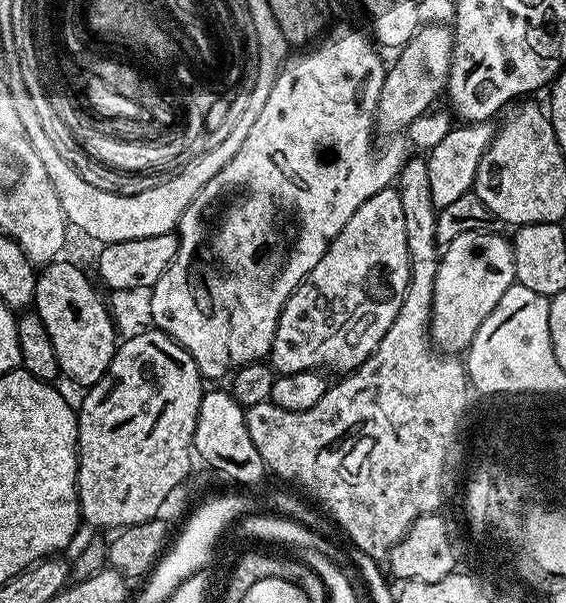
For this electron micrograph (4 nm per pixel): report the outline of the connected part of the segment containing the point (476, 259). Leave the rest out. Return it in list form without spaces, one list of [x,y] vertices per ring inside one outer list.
[[[497,231],[460,234],[441,249],[430,315],[430,338],[441,351],[465,353],[484,318],[504,298],[504,290],[516,283],[513,243],[498,235]]]

